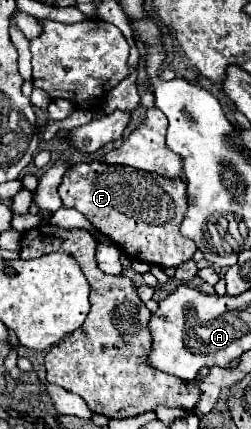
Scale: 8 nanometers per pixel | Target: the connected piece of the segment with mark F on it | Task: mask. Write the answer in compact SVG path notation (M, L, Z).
M91 162L91 164L77 164L75 166L75 178L71 178L73 170L67 170L63 174L63 182L59 186L63 206L65 208L75 208L81 214L87 216L87 220L107 238L111 238L117 246L121 246L121 252L133 260L141 260L147 264L157 264L157 266L179 266L187 260L193 258L197 252L195 242L185 238L179 232L179 226L183 222L185 210L187 210L187 190L185 182L181 178L163 178L153 172L141 172L131 166L109 166L101 162Z

